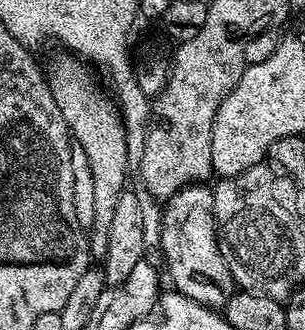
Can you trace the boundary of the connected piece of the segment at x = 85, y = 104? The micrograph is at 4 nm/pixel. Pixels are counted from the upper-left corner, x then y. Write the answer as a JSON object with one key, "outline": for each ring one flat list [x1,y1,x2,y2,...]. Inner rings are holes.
{"outline":[[64,59,56,62,47,72,48,87,58,107,58,113,66,121,71,138,82,145,90,161,90,170,94,179,94,221,87,232,88,253,93,260,103,260,108,248,110,225,114,222,114,208,118,197,126,190,124,183,128,179,128,133,124,129,124,120,120,108,106,95,98,85,91,66,83,60]]}

